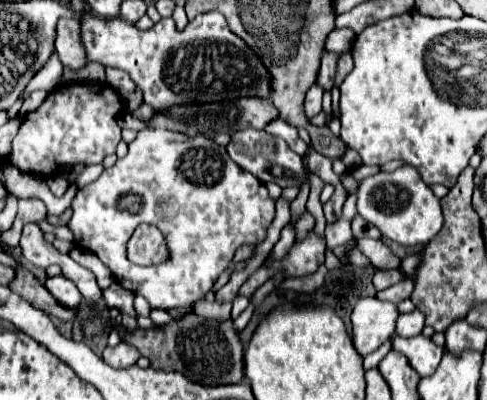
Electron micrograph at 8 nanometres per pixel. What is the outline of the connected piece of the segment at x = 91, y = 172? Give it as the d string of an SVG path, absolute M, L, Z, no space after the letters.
M89 165L89 167L85 167L85 169L77 175L77 179L75 179L73 183L77 185L77 189L81 189L81 187L93 183L93 181L101 175L101 171L103 171L103 165Z

